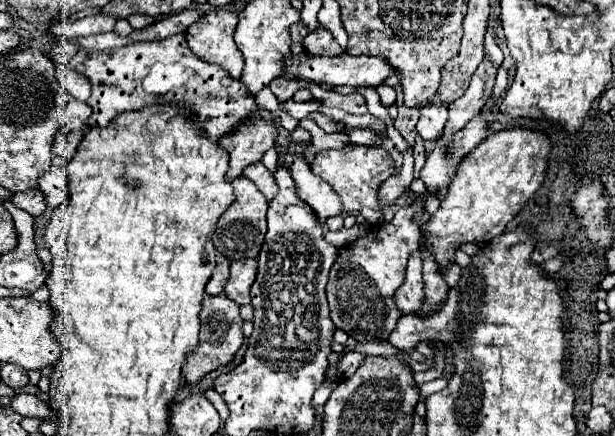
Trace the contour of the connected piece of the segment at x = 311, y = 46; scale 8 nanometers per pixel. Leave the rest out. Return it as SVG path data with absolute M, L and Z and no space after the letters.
M319 27L315 33L309 33L305 37L305 41L303 41L303 47L311 55L327 55L327 57L333 57L333 55L343 53L341 47L335 43L333 35L329 31L325 31L323 27Z

